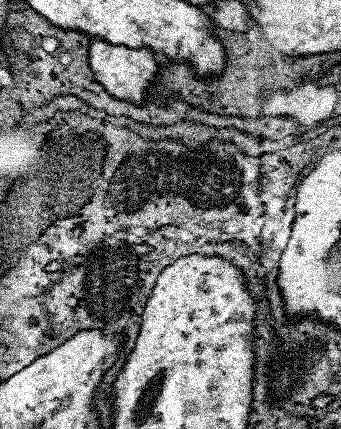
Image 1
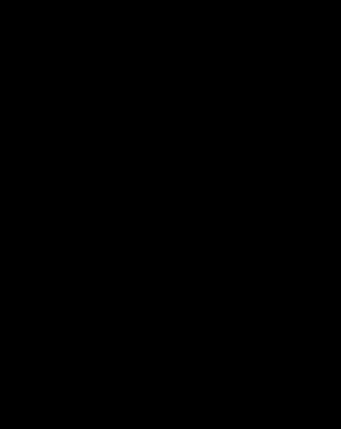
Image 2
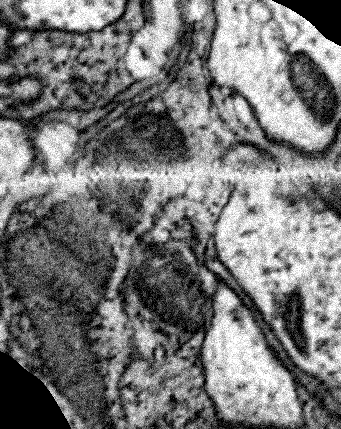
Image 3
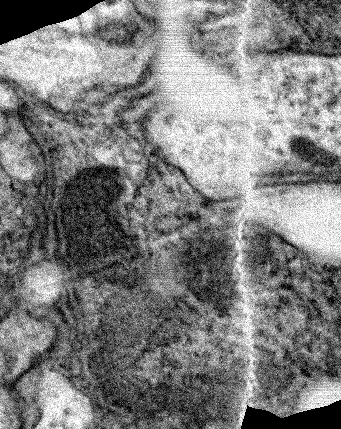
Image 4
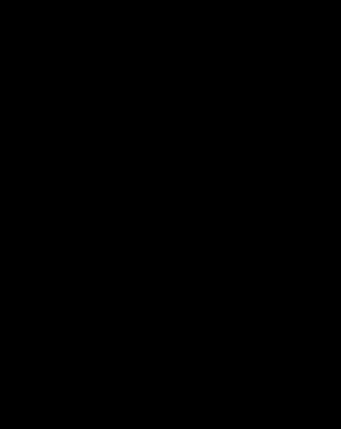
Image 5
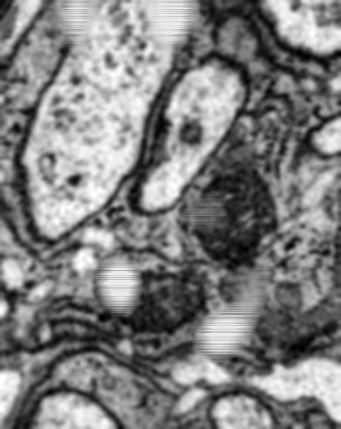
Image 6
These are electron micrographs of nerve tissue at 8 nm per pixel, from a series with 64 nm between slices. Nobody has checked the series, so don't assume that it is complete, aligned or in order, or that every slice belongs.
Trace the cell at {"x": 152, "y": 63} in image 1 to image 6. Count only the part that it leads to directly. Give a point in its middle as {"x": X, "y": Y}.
{"x": 240, "y": 416}

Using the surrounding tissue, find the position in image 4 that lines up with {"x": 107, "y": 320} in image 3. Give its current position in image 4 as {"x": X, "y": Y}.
{"x": 229, "y": 335}

